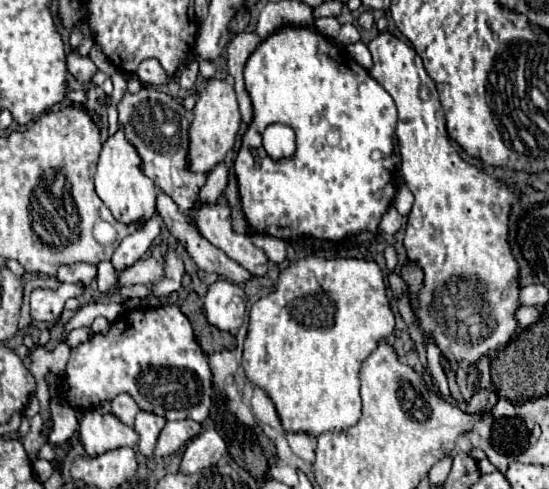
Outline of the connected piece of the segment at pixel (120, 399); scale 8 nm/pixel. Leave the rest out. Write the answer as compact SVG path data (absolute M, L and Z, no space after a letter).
M121 393L111 401L111 413L119 415L119 419L126 425L134 425L137 411L139 411L139 407L129 393Z

